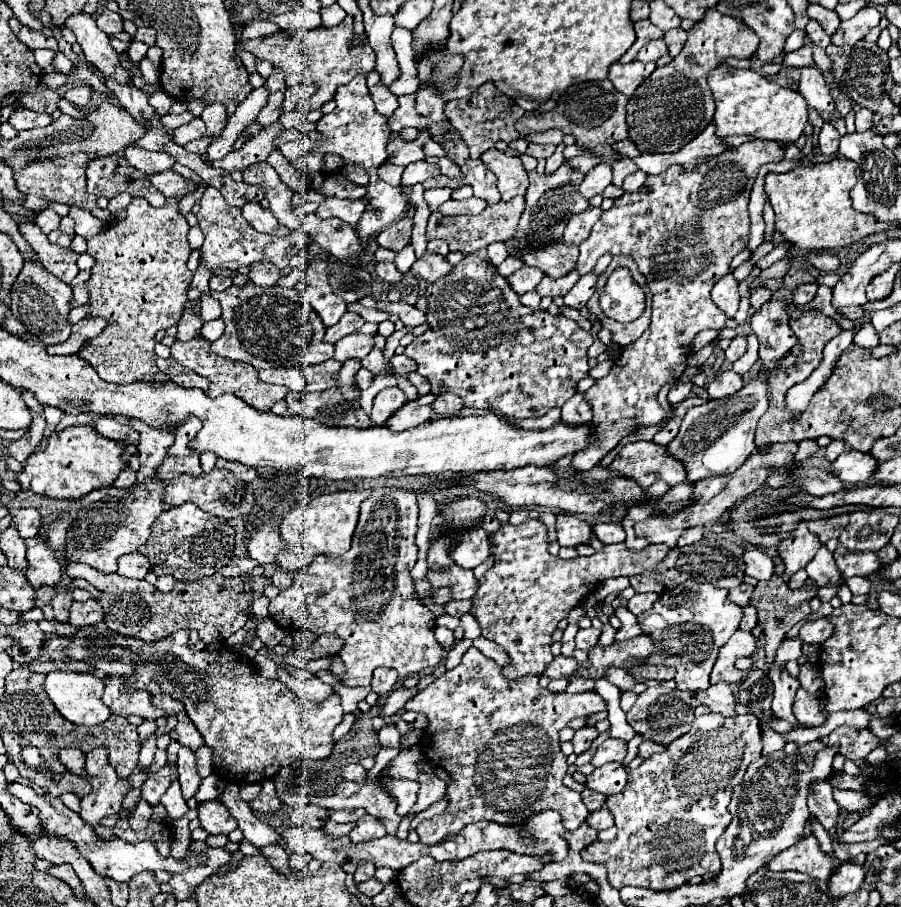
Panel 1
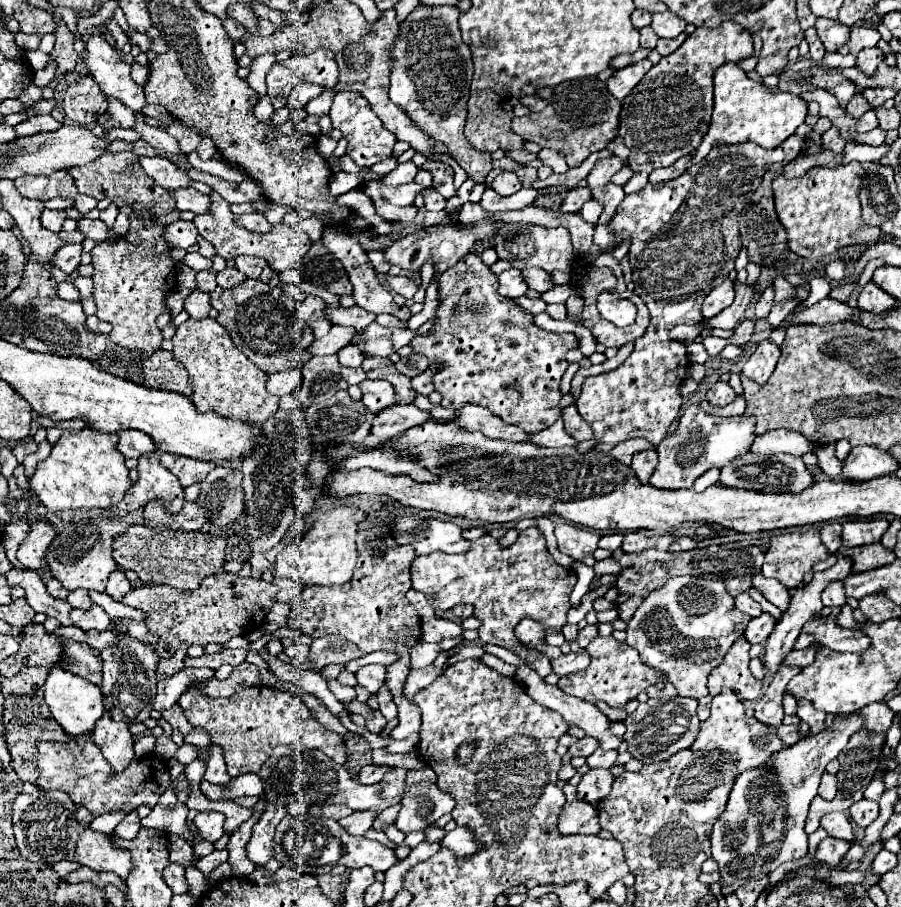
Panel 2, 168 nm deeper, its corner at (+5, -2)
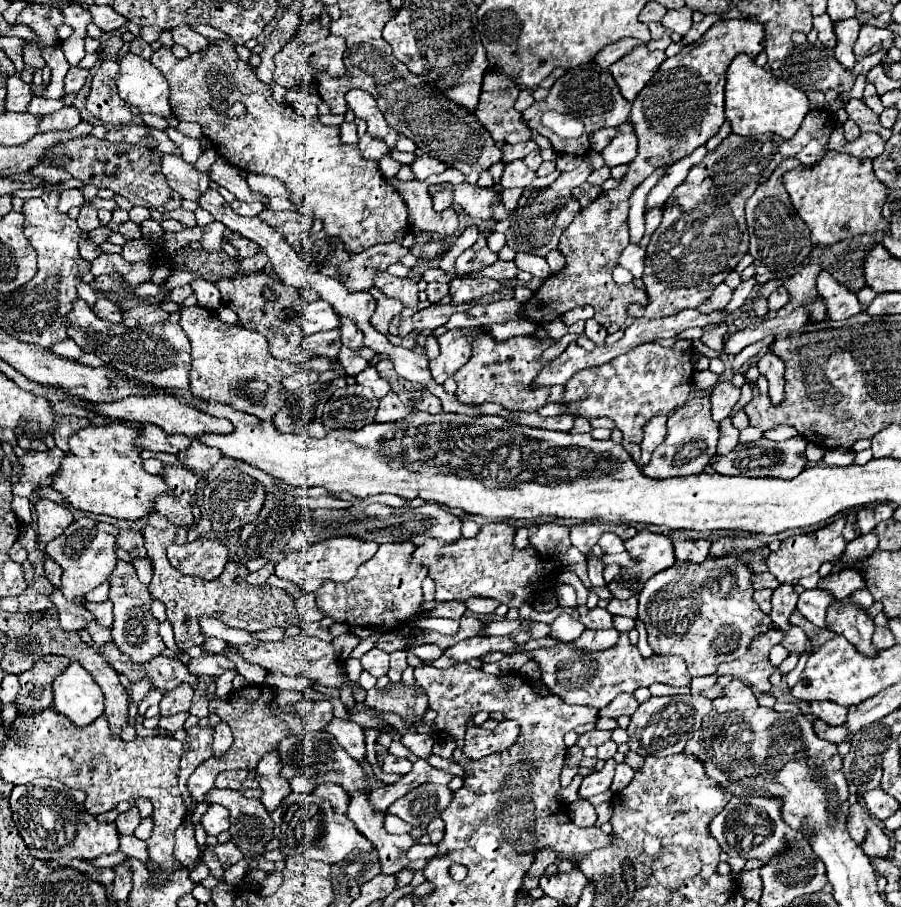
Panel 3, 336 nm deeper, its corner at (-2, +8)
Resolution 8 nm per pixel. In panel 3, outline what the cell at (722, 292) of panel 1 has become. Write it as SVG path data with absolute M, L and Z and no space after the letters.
M725 283L717 285L711 293L711 297L699 307L701 313L711 313L711 311L717 311L717 309L725 309L727 303L731 301L731 295L733 295L733 289L729 289Z

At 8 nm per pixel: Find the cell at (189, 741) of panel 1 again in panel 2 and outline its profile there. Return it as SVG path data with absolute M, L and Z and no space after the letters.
M176 703L176 705L172 705L168 711L162 711L162 717L172 725L172 727L176 727L176 729L180 729L180 733L182 735L186 735L186 733L190 733L192 731L192 725L188 723L188 719L184 717L184 713L182 713L182 707Z

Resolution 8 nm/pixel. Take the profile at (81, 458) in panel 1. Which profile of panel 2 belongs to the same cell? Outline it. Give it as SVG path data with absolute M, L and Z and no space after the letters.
M84 427L80 433L64 433L52 447L48 459L44 459L36 473L30 477L30 489L40 501L52 509L110 509L126 495L132 481L124 465L124 455L116 449L118 435L100 433Z

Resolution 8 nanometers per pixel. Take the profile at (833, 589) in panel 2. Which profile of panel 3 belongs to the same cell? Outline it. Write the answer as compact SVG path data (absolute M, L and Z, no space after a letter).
M851 597L845 599L833 599L833 603L827 609L827 629L843 635L851 645L855 645L859 651L871 655L877 653L877 649L871 645L871 633L873 633L873 617L865 611L865 607L851 601Z

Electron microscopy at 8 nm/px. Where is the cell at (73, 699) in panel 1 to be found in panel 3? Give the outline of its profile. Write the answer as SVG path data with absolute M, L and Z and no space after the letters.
M69 663L53 681L55 709L77 727L93 723L105 711L101 687L79 663Z

